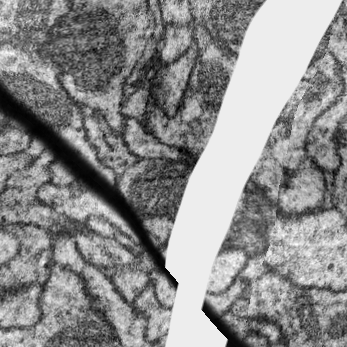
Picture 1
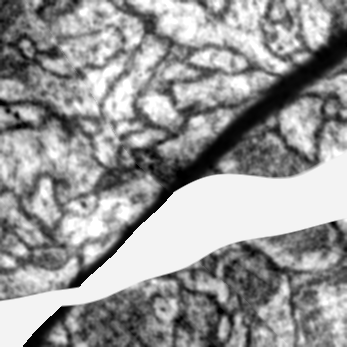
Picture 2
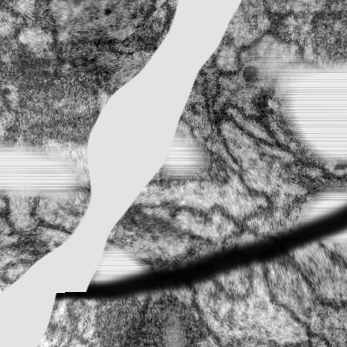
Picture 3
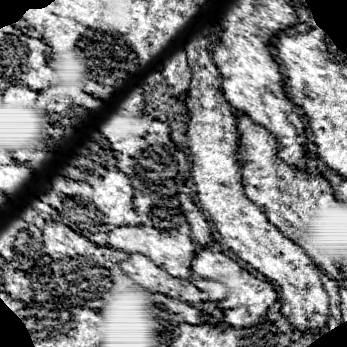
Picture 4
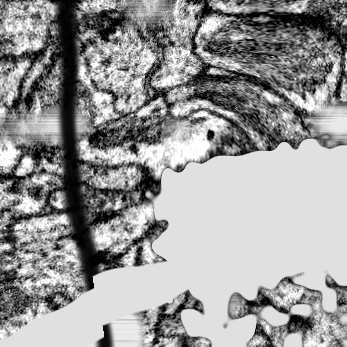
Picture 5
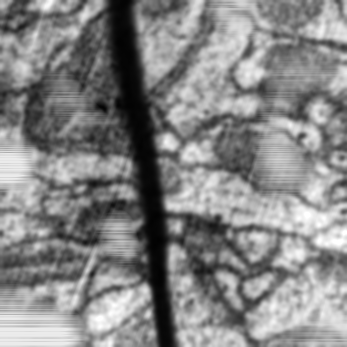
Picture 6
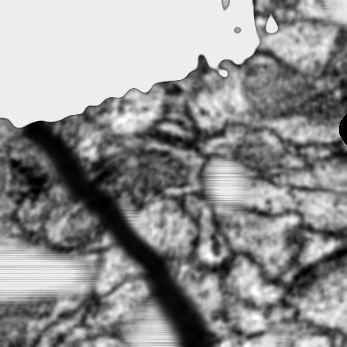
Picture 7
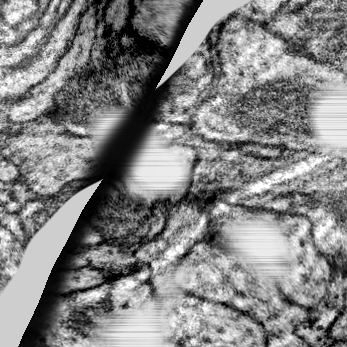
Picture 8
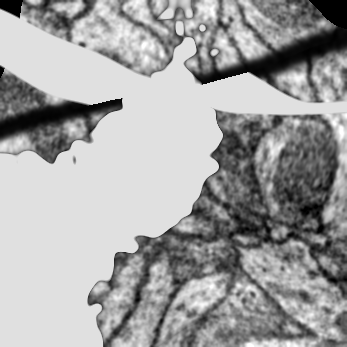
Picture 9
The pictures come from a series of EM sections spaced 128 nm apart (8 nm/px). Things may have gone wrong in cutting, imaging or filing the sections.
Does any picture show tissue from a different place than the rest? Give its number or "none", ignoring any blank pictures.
4

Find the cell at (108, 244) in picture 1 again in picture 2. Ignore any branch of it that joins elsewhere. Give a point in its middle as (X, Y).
(228, 61)

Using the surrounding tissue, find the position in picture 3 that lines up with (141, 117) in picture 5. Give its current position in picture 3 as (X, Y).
(210, 152)

